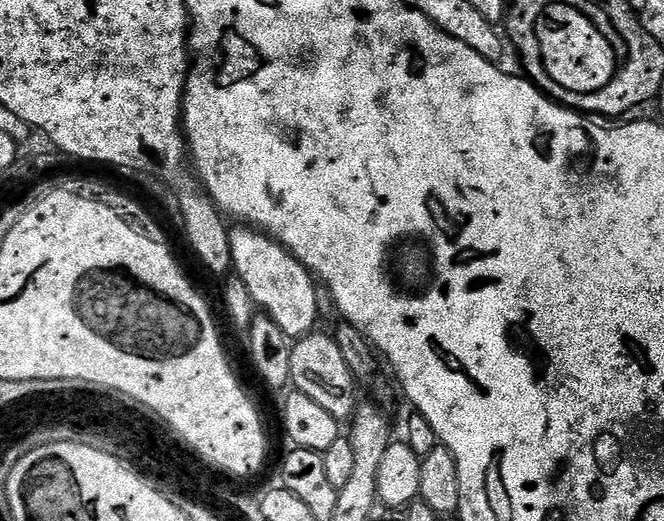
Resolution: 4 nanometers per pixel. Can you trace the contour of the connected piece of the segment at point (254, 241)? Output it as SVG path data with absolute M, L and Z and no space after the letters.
M236 226L230 232L230 250L235 275L246 284L250 298L263 315L278 322L285 334L293 338L306 336L317 327L316 315L320 312L320 304L316 301L317 281L279 240L251 226Z

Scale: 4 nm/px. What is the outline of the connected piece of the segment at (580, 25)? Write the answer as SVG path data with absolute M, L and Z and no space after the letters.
M554 2L546 6L546 10L542 10L536 23L536 37L540 57L544 63L543 71L553 80L551 83L555 87L565 88L571 92L597 92L611 82L616 74L618 53L613 50L611 42L602 35L598 26L594 26L594 22L590 22L590 18L583 16L576 8L571 8L567 2Z

